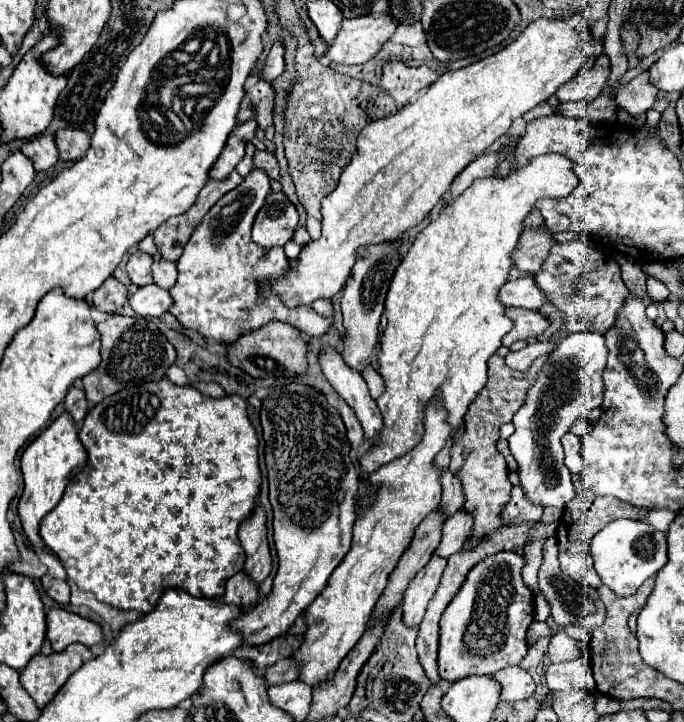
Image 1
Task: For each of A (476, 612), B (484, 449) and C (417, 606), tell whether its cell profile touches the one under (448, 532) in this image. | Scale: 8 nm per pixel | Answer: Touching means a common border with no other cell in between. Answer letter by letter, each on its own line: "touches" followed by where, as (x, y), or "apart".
A: apart
B: touches (472, 521)
C: touches (441, 556)

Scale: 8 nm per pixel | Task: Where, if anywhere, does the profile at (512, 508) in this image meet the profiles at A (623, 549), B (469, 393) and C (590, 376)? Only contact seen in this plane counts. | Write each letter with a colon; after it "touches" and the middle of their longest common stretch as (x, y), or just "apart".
A: apart
B: apart
C: touches (528, 498)

